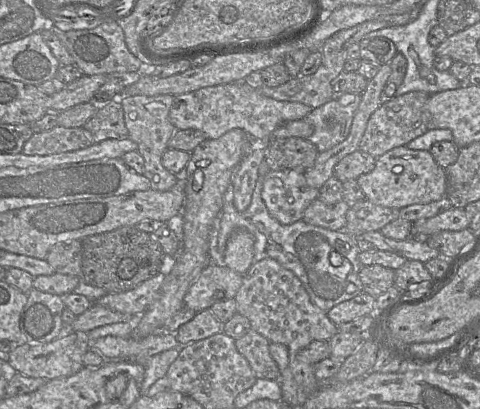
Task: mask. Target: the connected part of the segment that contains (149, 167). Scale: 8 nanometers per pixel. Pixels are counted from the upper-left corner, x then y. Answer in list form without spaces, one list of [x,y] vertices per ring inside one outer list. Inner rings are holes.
[[[121,95],[124,121],[128,131],[127,137],[137,145],[137,151],[144,159],[143,175],[149,180],[151,189],[168,191],[177,182],[177,177],[162,165],[162,155],[168,148],[168,141],[177,130],[169,120],[169,111],[173,103],[172,95],[144,96]]]

